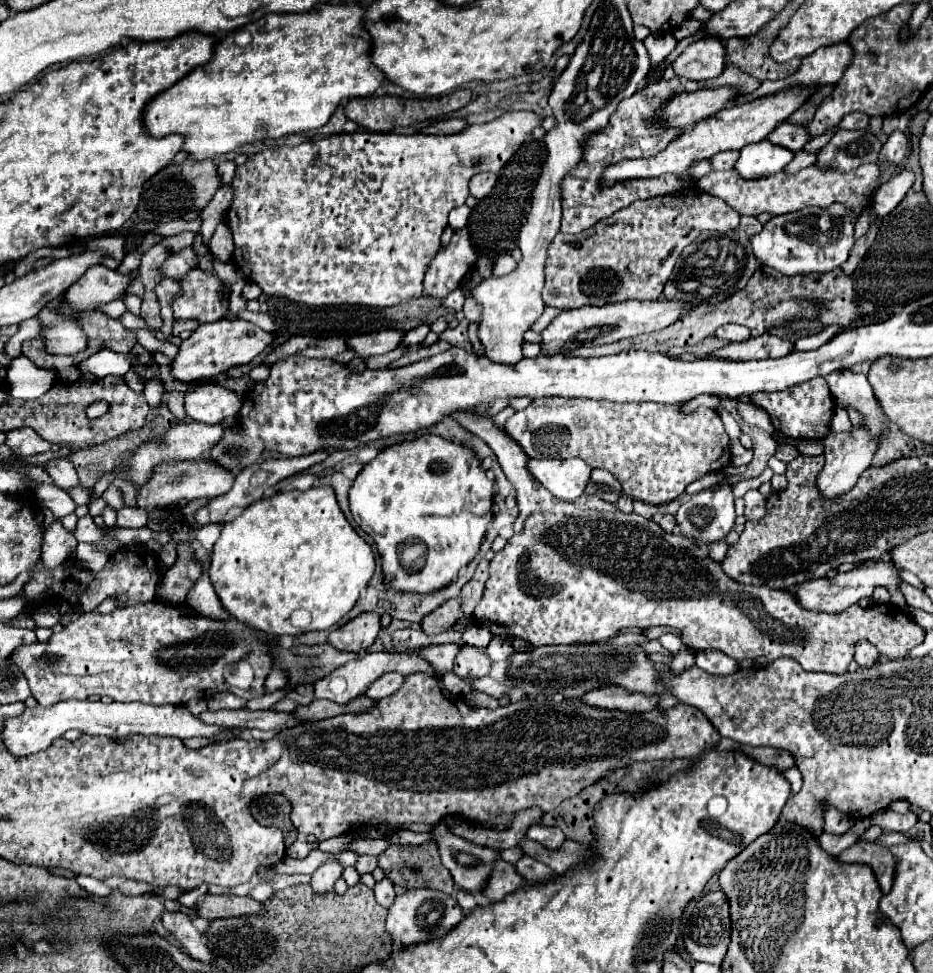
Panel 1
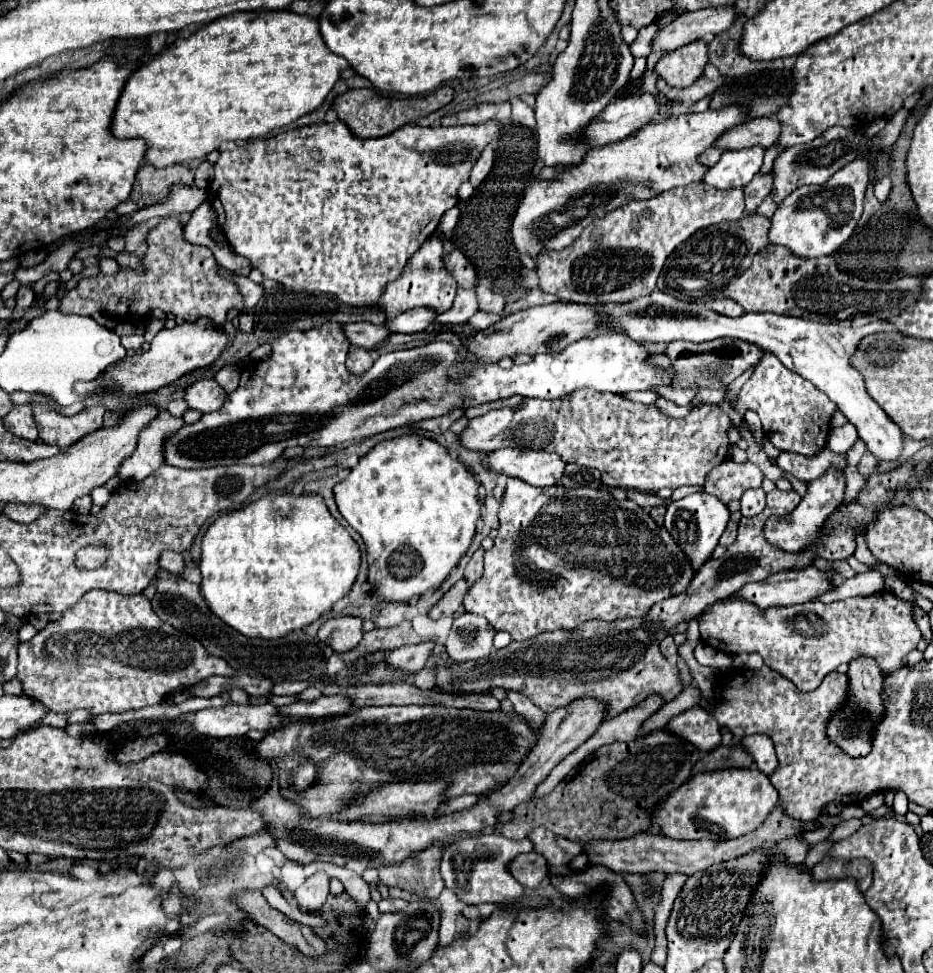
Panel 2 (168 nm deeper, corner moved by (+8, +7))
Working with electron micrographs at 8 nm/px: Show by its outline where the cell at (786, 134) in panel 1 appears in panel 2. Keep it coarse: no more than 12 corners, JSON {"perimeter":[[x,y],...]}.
{"perimeter":[[771,117],[749,119],[725,131],[713,147],[723,151],[771,147],[781,131]]}

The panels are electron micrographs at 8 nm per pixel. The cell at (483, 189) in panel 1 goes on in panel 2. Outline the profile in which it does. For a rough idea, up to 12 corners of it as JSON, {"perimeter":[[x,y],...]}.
{"perimeter":[[495,147],[483,149],[477,159],[471,181],[475,187],[489,175],[495,163]]}

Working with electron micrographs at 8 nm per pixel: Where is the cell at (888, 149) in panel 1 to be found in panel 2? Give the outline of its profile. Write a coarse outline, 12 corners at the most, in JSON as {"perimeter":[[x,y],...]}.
{"perimeter":[[869,161],[799,187],[771,217],[769,241],[799,257],[853,233]]}

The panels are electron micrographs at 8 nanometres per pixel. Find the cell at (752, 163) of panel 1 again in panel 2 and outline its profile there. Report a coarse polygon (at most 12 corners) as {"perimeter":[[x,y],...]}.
{"perimeter":[[763,147],[727,151],[701,181],[745,187],[763,165]]}

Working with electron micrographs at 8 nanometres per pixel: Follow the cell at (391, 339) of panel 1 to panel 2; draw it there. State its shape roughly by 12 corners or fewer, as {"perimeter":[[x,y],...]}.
{"perimeter":[[409,309],[387,323],[395,333],[425,331],[439,313]]}

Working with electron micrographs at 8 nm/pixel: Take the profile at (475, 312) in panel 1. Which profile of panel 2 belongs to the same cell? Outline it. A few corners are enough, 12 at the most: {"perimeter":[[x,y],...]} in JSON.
{"perimeter":[[457,289],[435,323],[465,323],[477,311],[475,289]]}

